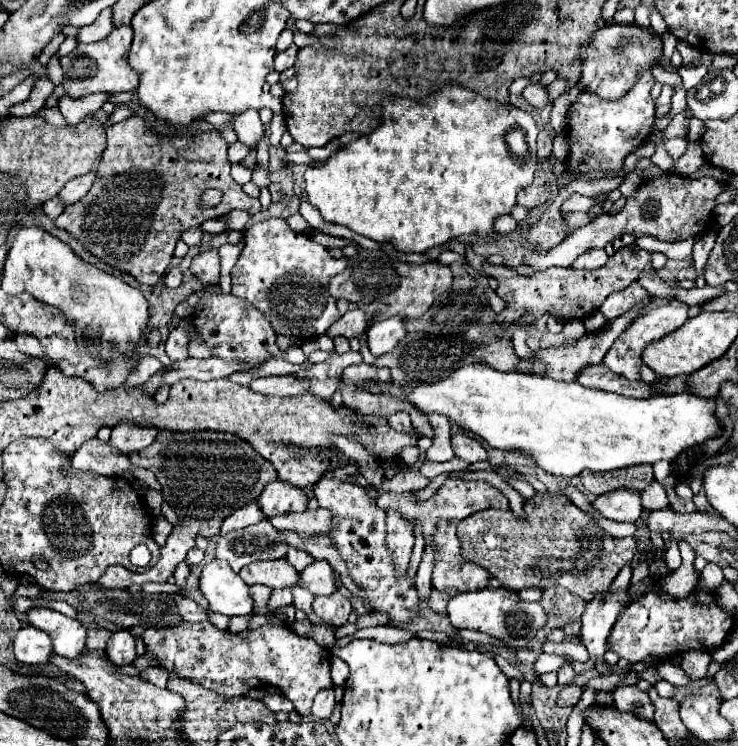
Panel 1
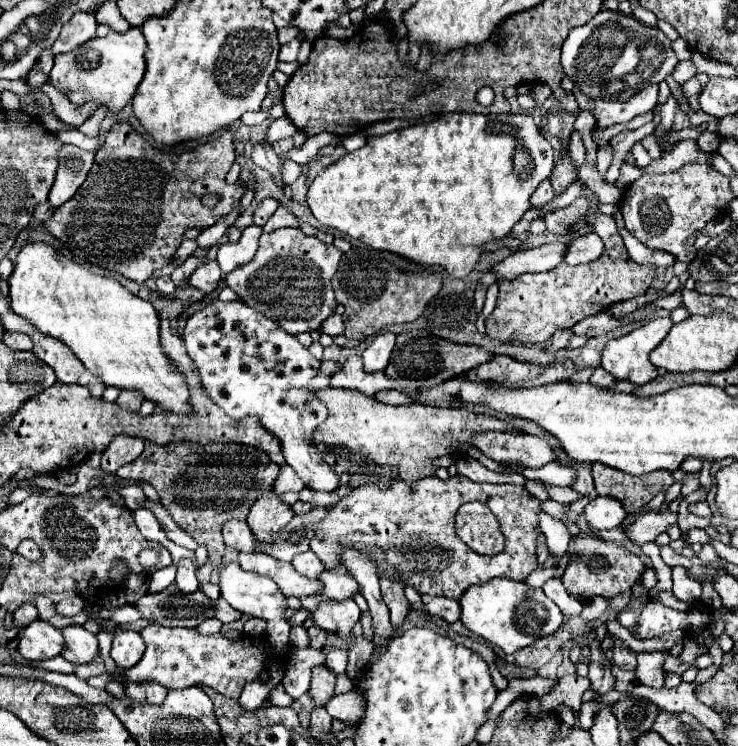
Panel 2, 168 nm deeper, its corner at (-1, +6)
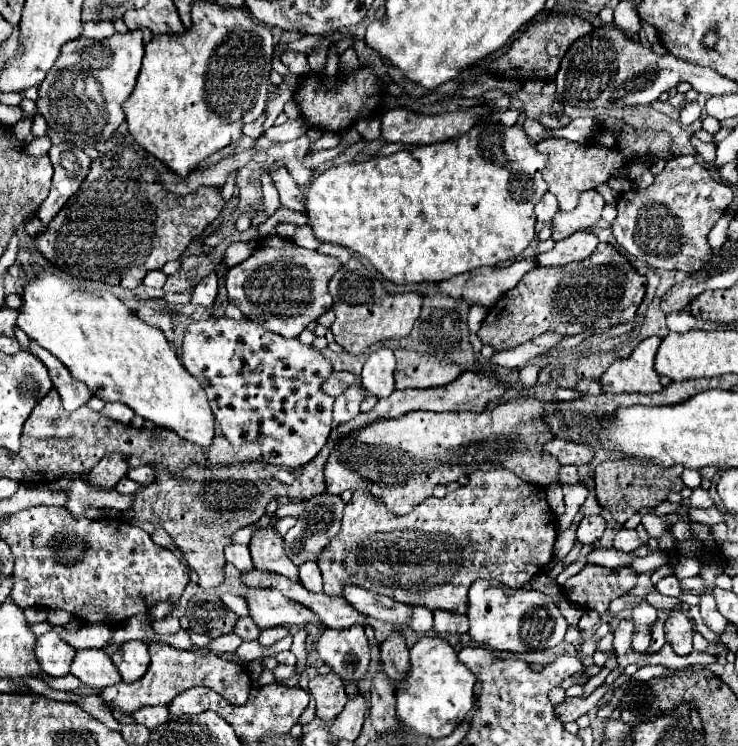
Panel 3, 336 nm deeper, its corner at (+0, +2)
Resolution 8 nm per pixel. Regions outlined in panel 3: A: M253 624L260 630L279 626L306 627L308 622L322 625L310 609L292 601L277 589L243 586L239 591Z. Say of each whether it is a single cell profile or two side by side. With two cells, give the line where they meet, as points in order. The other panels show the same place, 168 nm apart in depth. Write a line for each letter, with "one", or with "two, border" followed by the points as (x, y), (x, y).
A: one

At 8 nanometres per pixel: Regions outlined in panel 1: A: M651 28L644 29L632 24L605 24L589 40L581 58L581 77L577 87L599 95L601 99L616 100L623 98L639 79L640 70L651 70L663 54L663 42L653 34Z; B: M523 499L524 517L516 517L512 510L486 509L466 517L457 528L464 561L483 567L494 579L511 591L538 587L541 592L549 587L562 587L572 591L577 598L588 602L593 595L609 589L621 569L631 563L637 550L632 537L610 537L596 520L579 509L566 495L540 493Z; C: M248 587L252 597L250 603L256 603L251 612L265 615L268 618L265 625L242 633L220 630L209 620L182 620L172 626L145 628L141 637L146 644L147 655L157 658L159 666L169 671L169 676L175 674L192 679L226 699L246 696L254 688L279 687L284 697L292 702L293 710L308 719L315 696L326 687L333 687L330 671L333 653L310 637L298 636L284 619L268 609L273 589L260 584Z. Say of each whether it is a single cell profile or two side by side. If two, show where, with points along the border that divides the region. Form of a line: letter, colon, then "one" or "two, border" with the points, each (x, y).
A: one
B: one
C: one

